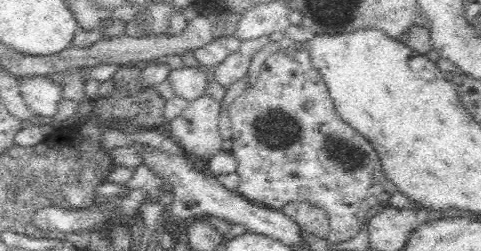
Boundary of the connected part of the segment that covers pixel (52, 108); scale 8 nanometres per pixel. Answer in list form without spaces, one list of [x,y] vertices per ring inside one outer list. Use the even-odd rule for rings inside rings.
[[[27,76],[20,82],[21,96],[36,116],[55,117],[61,87],[45,76]]]

